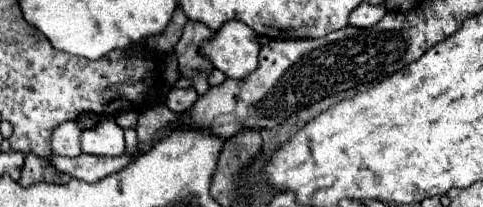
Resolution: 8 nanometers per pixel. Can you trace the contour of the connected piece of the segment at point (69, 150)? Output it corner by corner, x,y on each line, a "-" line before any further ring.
67,120
65,124
57,126
51,136
51,150
57,156
77,156
81,154
79,148
79,126
75,120

